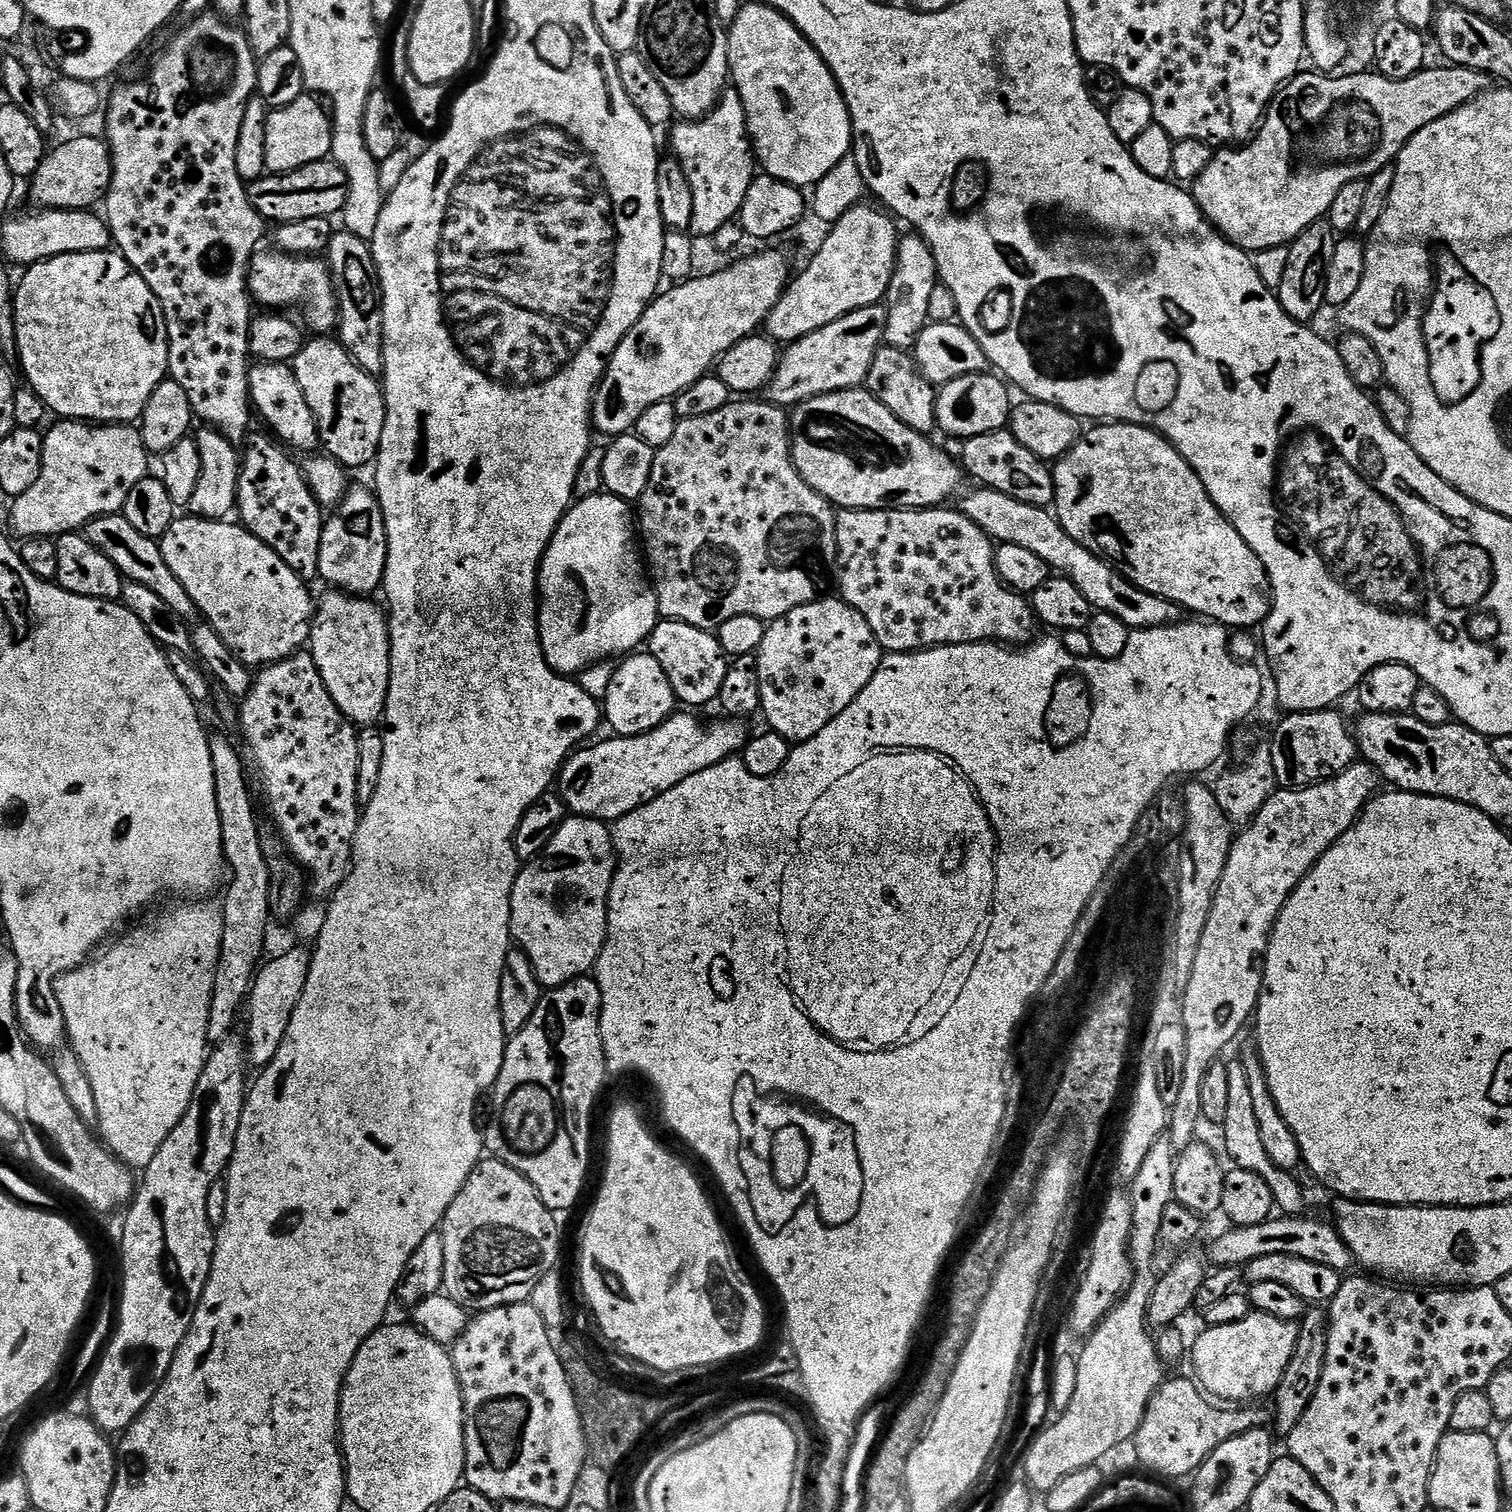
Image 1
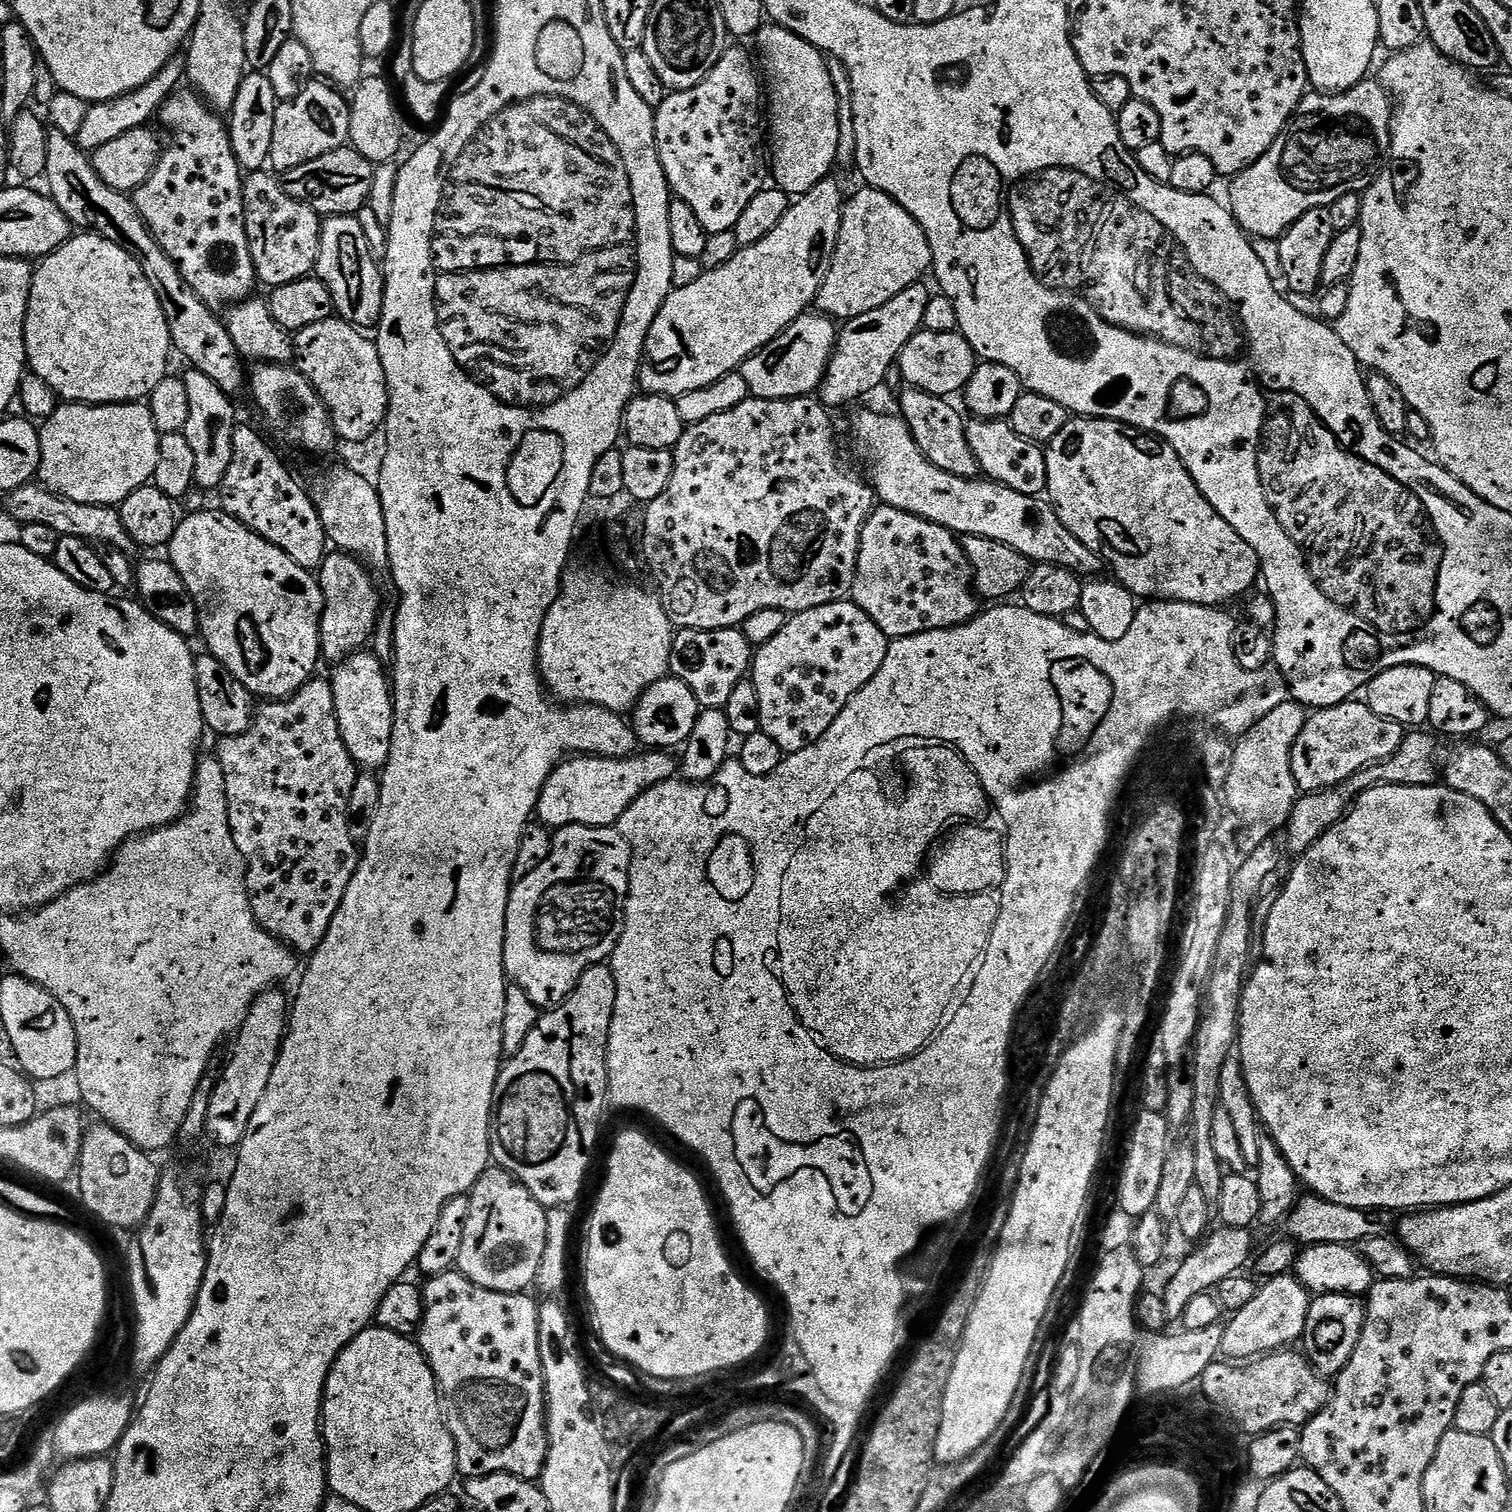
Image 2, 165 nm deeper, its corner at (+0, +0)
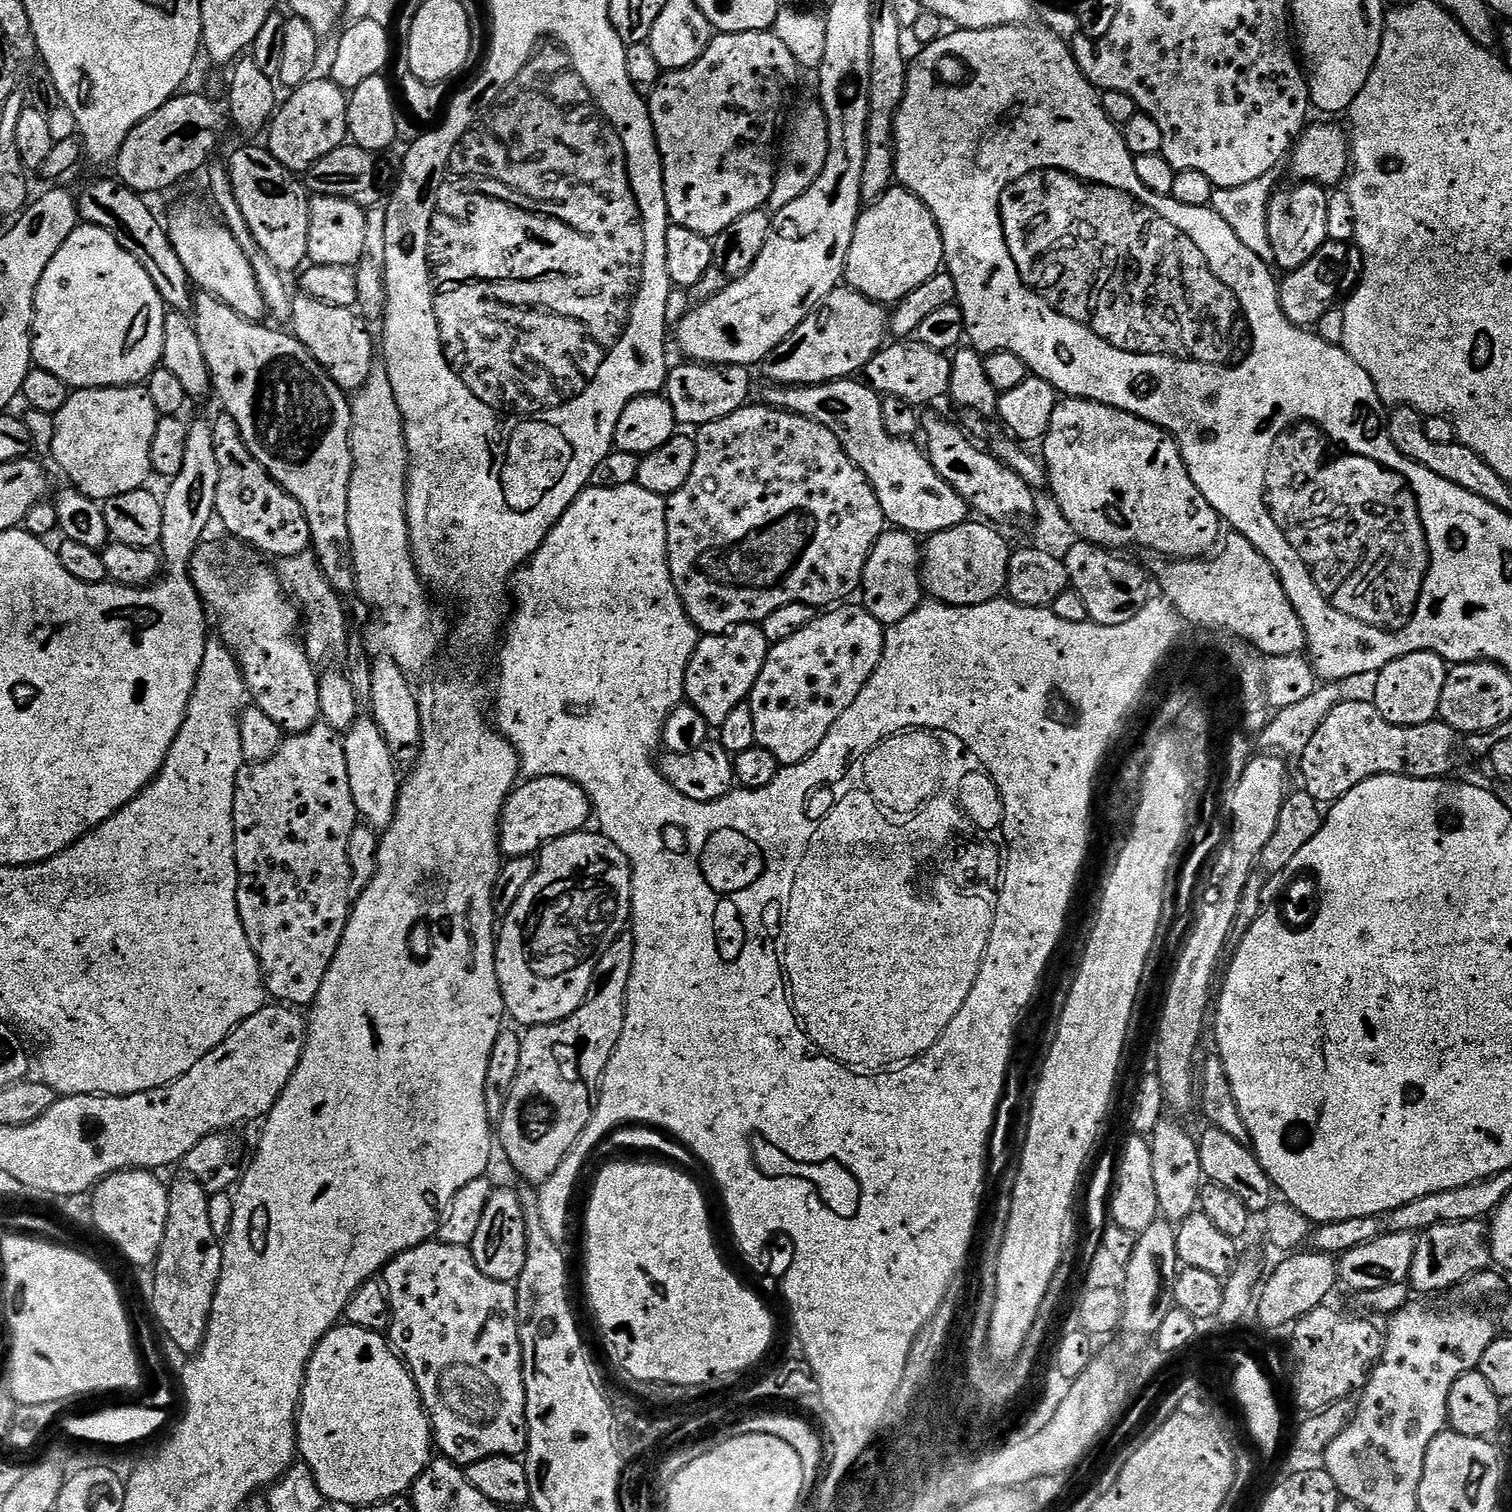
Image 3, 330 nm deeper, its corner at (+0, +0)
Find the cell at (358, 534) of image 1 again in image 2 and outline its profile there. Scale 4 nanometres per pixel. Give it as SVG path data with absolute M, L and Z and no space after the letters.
M332 550L318 569L320 589L324 595L324 613L320 619L320 655L335 666L353 652L359 652L371 641L376 619L382 611L377 581L367 568L347 552Z

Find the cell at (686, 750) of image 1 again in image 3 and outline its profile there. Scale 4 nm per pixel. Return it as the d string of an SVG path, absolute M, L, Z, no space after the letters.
M533 776L525 779L519 786L513 788L504 802L504 813L500 815L500 851L508 858L539 853L540 849L546 847L552 840L587 829L593 816L592 803L588 801L588 793L581 784L570 782L564 776Z

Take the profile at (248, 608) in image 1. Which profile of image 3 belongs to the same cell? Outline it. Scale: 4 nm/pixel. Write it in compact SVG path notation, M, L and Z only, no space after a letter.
M201 543L192 555L190 575L200 595L200 601L210 613L215 627L216 624L220 627L219 639L232 651L237 664L240 665L240 673L244 675L246 692L251 703L260 708L262 714L274 718L274 722L279 724L285 733L299 734L310 730L310 726L320 720L318 690L321 677L318 672L316 676L317 667L308 657L301 637L296 637L296 631L301 631L302 628L302 616L297 605L290 599L275 567L248 564L246 557L239 556L236 552L223 552L218 545L208 543Z

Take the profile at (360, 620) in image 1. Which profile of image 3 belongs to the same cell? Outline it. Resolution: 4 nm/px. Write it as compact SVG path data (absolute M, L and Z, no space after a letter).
M368 714L356 719L350 731L343 733L343 738L346 770L350 774L350 794L354 794L356 815L369 828L386 829L390 822L394 822L402 783L394 758L386 746L386 738L382 738L382 730L378 730L378 726Z

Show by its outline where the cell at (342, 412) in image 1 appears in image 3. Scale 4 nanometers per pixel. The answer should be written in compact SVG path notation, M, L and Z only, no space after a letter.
M303 294L293 295L291 335L296 337L306 350L330 374L330 378L345 394L355 393L356 389L366 382L370 370L374 366L378 352L372 349L372 336L368 333L369 325L353 309L342 306L330 306L326 302L318 302Z

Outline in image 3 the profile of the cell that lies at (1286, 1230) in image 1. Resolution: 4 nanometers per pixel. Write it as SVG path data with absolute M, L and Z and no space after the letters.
M1483 1219L1435 1224L1419 1233L1408 1280L1415 1291L1417 1288L1420 1292L1444 1292L1455 1284L1463 1285L1479 1272L1489 1271L1492 1263L1490 1228Z

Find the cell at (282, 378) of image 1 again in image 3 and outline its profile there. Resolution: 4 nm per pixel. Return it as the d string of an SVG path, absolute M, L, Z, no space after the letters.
M192 204L174 209L168 220L166 216L168 237L182 266L186 266L189 281L199 291L220 299L242 318L263 321L268 316L268 307L262 298L262 290L258 290L258 278L254 278L250 258L246 258L246 254L242 254L242 246L234 242L234 234L230 234L219 219L209 216L203 216Z

